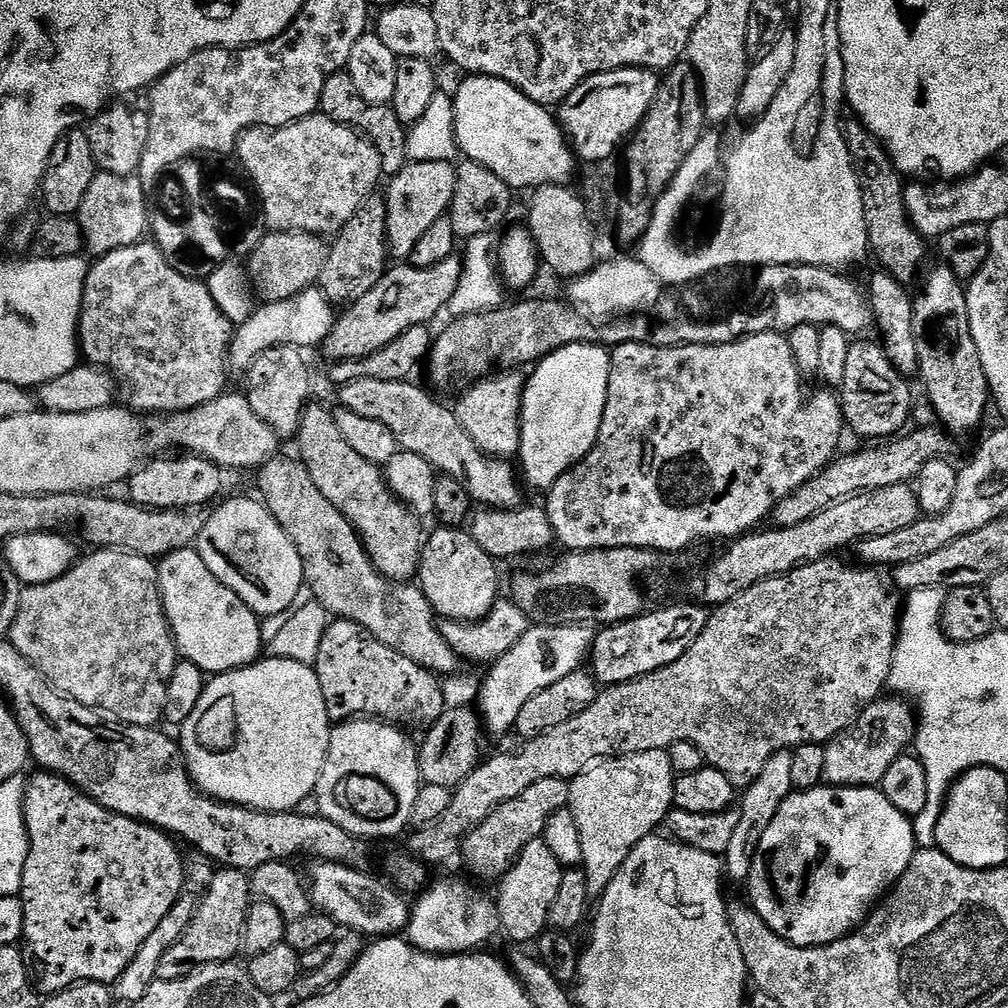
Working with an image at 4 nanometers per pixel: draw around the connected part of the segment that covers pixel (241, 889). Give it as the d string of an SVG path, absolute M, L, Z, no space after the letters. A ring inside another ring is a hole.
M221 867L220 872L212 876L208 889L198 900L196 917L190 926L166 950L162 962L158 962L157 980L177 980L179 976L186 976L193 968L201 964L223 964L237 959L244 946L244 928L247 926L249 909L254 904L254 893L249 873L241 868Z

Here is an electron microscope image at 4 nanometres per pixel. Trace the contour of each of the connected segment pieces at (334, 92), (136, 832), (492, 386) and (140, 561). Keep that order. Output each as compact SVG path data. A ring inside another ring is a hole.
M347 71L333 72L324 81L319 111L334 122L345 124L346 127L354 128L358 133L367 136L380 155L381 173L395 174L409 163L406 125L400 121L398 114L394 114L391 106L366 102L366 98L362 98L361 92L354 87L354 78L350 78Z
M47 770L37 771L33 780L27 781L24 790L24 821L28 827L28 857L22 874L22 886L18 893L24 901L24 939L23 947L30 957L30 968L33 973L40 975L42 983L48 987L49 993L60 992L63 988L71 988L73 984L83 984L86 980L93 980L99 984L115 985L116 979L130 966L134 954L138 954L138 946L150 938L150 934L166 918L170 906L185 891L184 888L184 860L176 849L177 841L169 833L153 828L151 824L143 824L129 816L120 816L103 808L97 800L91 800L83 790L71 784L64 776Z
M514 377L492 379L475 383L471 387L473 389L455 404L454 411L471 440L482 452L493 458L510 458L520 451L523 395L520 393L520 382Z
M96 550L93 556L81 555L72 569L62 574L54 582L49 584L30 584L21 591L20 609L16 615L16 621L10 633L10 639L17 648L23 652L26 659L32 661L44 677L53 686L72 700L82 702L91 708L98 708L114 720L121 720L124 724L143 724L156 726L161 722L160 715L165 715L168 707L168 688L172 681L172 675L178 663L178 650L172 639L172 630L168 626L168 619L164 613L164 599L160 597L160 573L157 565L145 556L133 556L131 554L113 554L108 550Z

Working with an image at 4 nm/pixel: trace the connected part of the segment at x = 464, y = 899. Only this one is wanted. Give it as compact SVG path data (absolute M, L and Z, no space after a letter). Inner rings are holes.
M440 880L434 884L421 891L420 901L415 901L411 907L406 939L412 947L433 954L472 954L483 949L480 947L495 932L501 931L495 899L491 895L483 896L475 888L475 883L472 885L464 880Z

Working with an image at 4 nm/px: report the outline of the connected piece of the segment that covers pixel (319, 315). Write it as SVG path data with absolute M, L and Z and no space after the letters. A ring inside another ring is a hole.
M319 287L307 288L294 298L282 302L264 304L257 307L256 313L235 329L231 349L230 364L233 369L246 370L266 350L283 344L293 345L301 350L309 350L323 345L334 323L334 305L320 293ZM333 312L333 314L332 314Z

